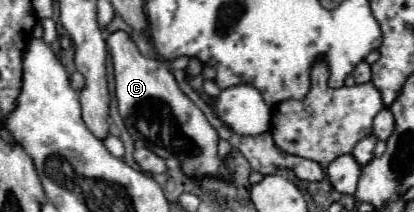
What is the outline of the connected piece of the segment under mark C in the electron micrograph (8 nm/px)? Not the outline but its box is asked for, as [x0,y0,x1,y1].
[107,30,227,176]

